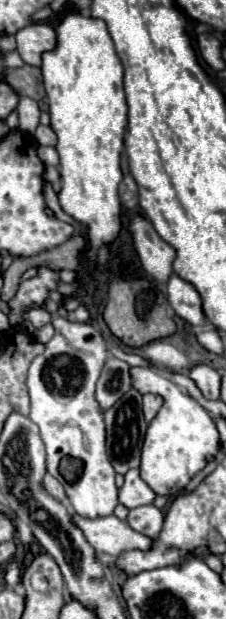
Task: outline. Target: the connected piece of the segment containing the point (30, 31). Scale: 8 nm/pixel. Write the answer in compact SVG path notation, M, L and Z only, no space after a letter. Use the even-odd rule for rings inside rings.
M50 22L30 24L18 30L16 42L18 42L18 52L22 60L30 66L40 66L42 54L56 48L56 30Z

